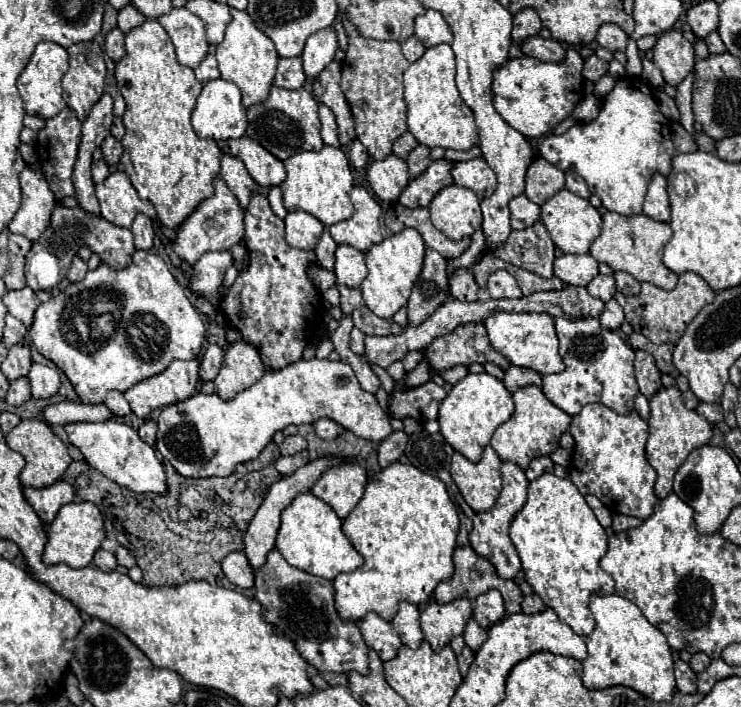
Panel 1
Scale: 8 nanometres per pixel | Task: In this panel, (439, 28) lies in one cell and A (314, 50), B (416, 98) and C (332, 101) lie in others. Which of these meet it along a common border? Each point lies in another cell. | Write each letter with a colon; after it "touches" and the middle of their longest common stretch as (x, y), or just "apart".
A: apart
B: touches (438, 44)
C: apart

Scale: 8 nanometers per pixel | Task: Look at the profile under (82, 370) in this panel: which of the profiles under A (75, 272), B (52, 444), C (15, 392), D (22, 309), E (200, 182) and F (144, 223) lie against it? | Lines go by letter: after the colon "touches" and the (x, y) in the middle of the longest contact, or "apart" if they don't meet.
A: touches (81, 279)
B: apart
C: apart
D: touches (33, 315)
E: apart
F: touches (144, 249)

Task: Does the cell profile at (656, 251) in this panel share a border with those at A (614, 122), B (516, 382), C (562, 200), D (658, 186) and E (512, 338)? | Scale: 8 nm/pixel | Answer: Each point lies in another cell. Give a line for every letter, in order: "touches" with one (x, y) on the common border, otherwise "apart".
A: touches (624, 214)
B: apart
C: touches (599, 234)
D: touches (654, 218)
E: apart

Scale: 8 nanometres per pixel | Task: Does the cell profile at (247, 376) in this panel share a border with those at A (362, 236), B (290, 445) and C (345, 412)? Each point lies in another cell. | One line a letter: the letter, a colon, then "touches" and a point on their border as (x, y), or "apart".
A: apart
B: apart
C: touches (239, 392)

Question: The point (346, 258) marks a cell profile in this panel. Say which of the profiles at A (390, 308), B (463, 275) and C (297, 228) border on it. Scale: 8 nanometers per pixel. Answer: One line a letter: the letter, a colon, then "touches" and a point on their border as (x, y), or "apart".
A: touches (366, 269)
B: apart
C: apart

